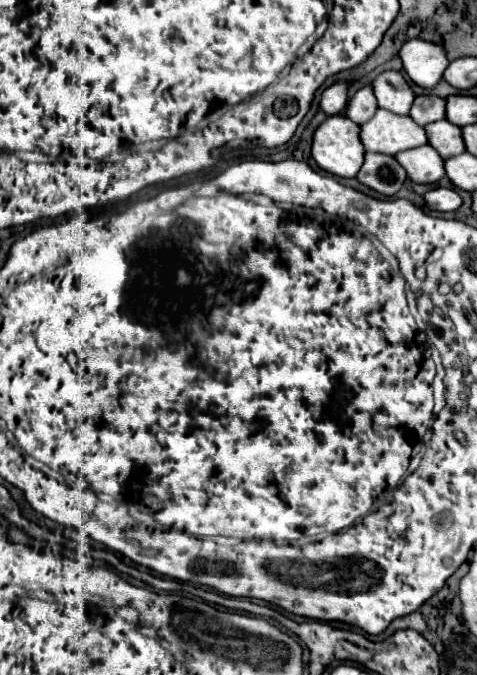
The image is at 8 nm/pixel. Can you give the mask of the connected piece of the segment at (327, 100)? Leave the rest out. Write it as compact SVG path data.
M336 81L328 89L324 89L320 109L328 115L340 113L346 107L346 101L348 101L348 89L350 89L348 81Z

